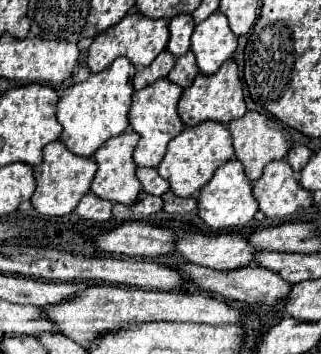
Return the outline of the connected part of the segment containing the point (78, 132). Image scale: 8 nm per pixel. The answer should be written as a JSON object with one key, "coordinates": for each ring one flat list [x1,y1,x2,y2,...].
{"coordinates":[[118,57,108,69,100,73,90,73,86,81,76,83,64,91,56,105,56,117,64,129,60,141,66,145,68,151,80,157,92,157,104,141,128,129,128,107,134,93,134,73,136,67,126,57]]}

